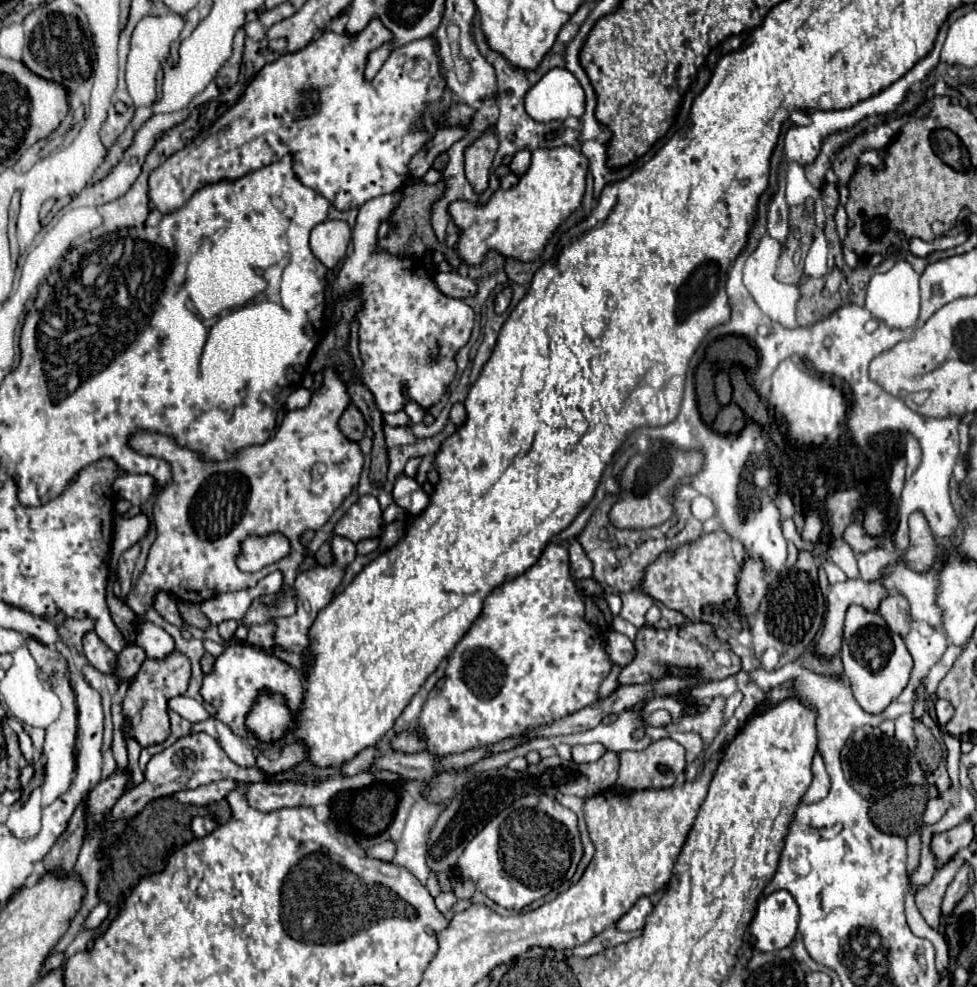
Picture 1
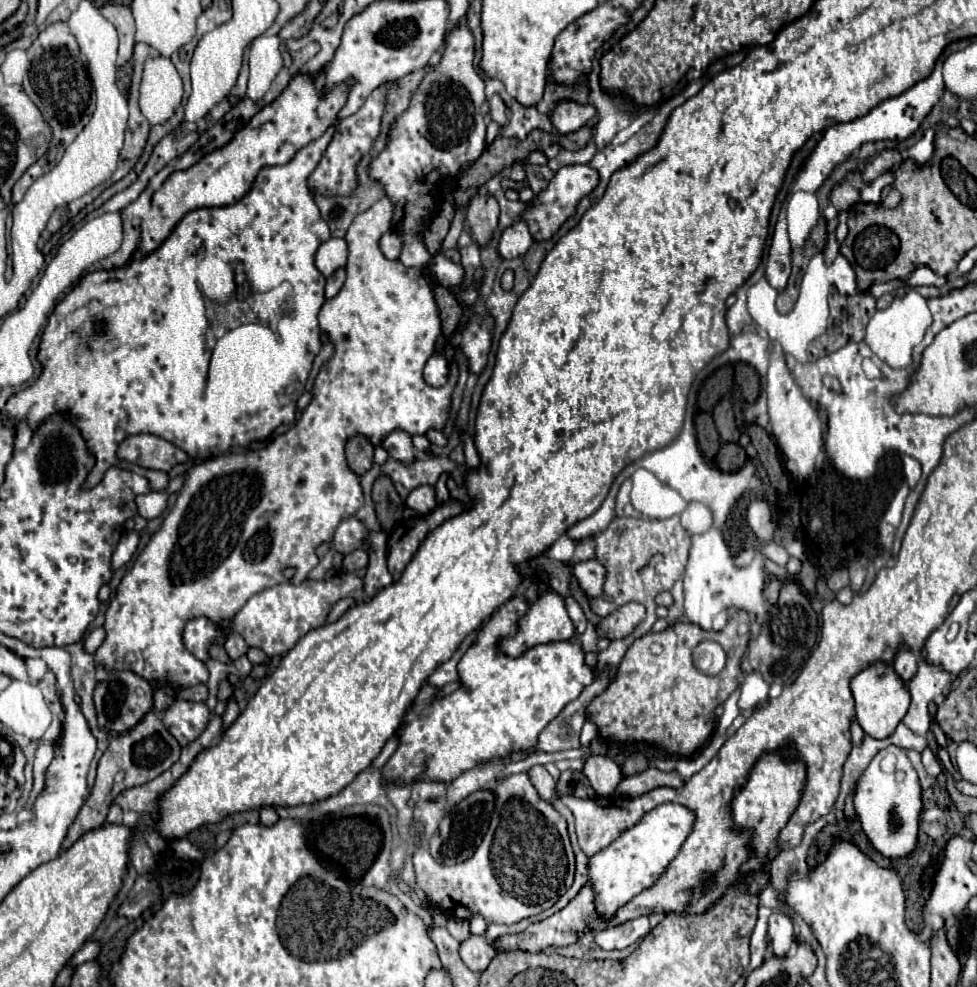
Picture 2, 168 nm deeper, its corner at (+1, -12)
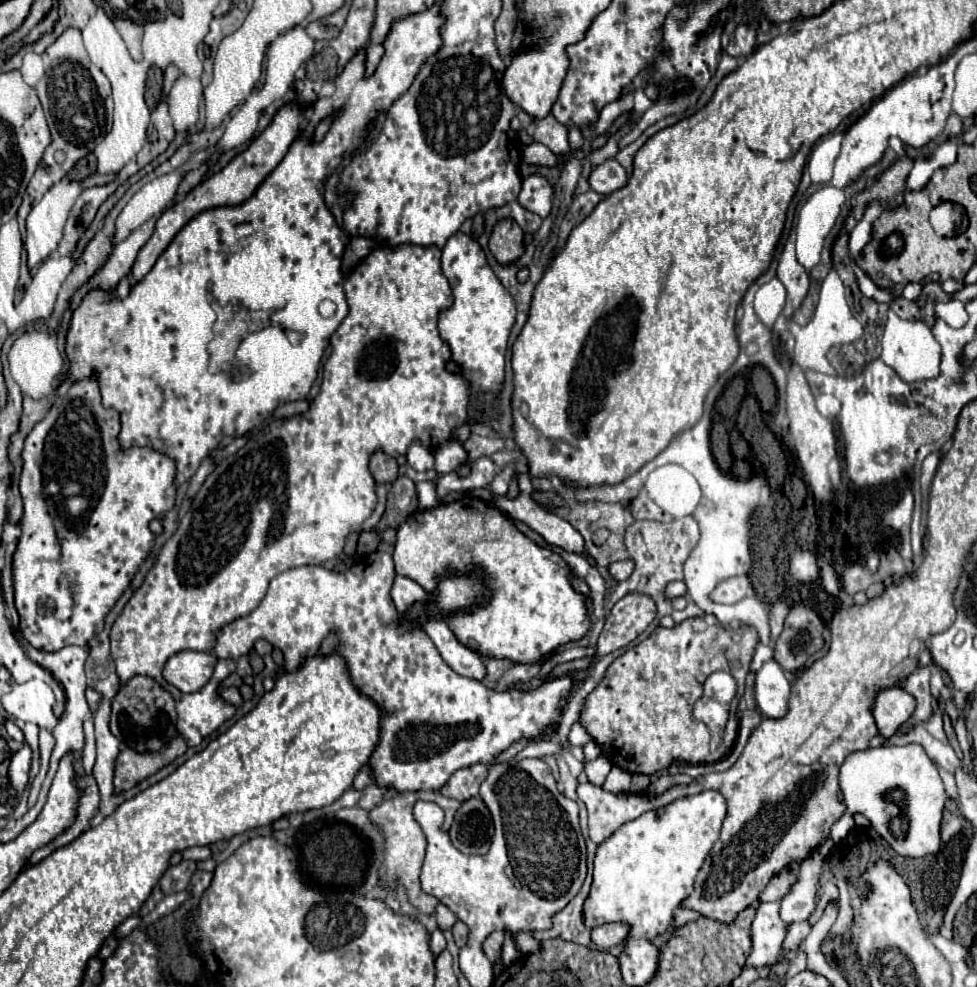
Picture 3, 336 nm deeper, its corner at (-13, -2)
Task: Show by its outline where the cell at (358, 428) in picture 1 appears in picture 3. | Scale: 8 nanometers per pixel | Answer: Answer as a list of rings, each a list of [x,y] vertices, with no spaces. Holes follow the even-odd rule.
[[[376,452],[370,458],[370,472],[372,472],[376,484],[390,484],[398,478],[398,464],[388,454]]]

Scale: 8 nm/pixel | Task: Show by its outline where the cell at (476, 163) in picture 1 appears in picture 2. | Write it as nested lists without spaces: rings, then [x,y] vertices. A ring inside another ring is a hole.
[[[474,194],[468,208],[468,226],[472,230],[472,238],[480,244],[486,246],[496,224],[498,224],[498,202],[492,194]]]

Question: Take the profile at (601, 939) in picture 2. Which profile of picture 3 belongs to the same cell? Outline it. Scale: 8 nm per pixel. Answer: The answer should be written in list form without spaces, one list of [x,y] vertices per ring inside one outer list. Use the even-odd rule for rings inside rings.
[[[606,924],[606,926],[596,926],[592,930],[592,942],[600,950],[608,950],[610,946],[622,944],[624,938],[626,938],[626,926],[622,924]]]

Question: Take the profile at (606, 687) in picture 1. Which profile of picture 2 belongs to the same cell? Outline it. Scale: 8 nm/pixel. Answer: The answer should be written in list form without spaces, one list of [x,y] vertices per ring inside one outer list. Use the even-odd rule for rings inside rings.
[[[588,716],[588,718],[586,718],[586,722],[584,722],[584,726],[582,726],[582,736],[580,736],[580,742],[582,742],[582,744],[588,744],[588,742],[590,742],[596,734],[598,734],[598,728],[596,728],[594,720]]]

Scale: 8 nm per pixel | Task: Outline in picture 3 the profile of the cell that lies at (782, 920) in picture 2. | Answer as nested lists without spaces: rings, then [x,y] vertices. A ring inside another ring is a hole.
[[[832,840],[822,844],[818,850],[810,854],[800,864],[796,884],[790,888],[790,892],[780,900],[780,918],[790,924],[790,922],[802,922],[806,920],[814,908],[816,908],[816,898],[818,898],[818,878],[824,868],[826,856],[830,848],[834,846]]]

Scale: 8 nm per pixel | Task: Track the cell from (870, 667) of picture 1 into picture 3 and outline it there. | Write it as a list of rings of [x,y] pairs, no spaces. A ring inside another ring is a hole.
[[[900,686],[886,688],[878,692],[876,704],[874,704],[874,718],[876,718],[876,728],[878,734],[888,740],[890,736],[896,734],[898,726],[910,718],[914,712],[914,698],[906,694]]]

